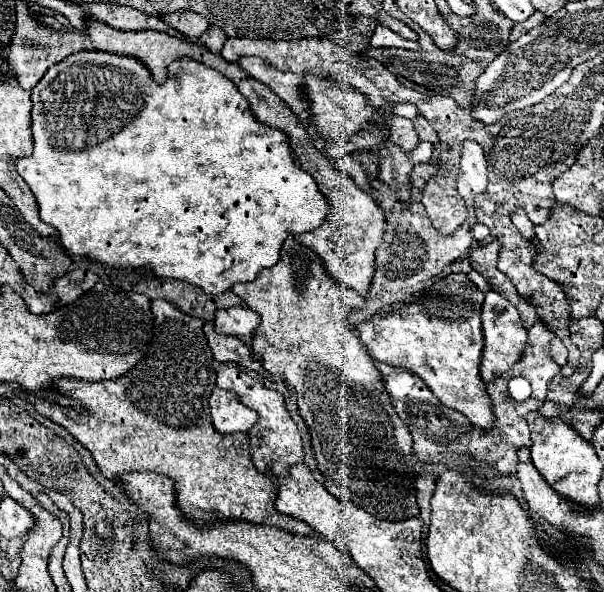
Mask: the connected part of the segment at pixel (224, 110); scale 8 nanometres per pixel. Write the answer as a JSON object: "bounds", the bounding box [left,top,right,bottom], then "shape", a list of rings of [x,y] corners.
{"bounds":[17,50,331,294],"shape":[[[93,50],[75,52],[75,56],[67,56],[67,60],[51,66],[51,70],[33,88],[31,100],[31,130],[35,136],[35,150],[33,156],[17,160],[17,172],[37,198],[41,220],[59,230],[61,246],[73,256],[89,256],[111,268],[145,268],[159,278],[191,282],[201,286],[207,294],[221,294],[237,282],[255,280],[261,268],[269,268],[279,262],[279,252],[287,236],[315,230],[331,212],[331,206],[323,192],[317,188],[315,178],[301,168],[299,160],[295,160],[295,152],[291,152],[287,134],[277,128],[259,124],[259,120],[251,116],[247,100],[235,92],[235,84],[231,84],[231,80],[187,56],[175,60],[169,66],[167,80],[159,84],[153,80],[151,70],[141,60],[135,60],[135,56],[115,56],[113,52]]]}

